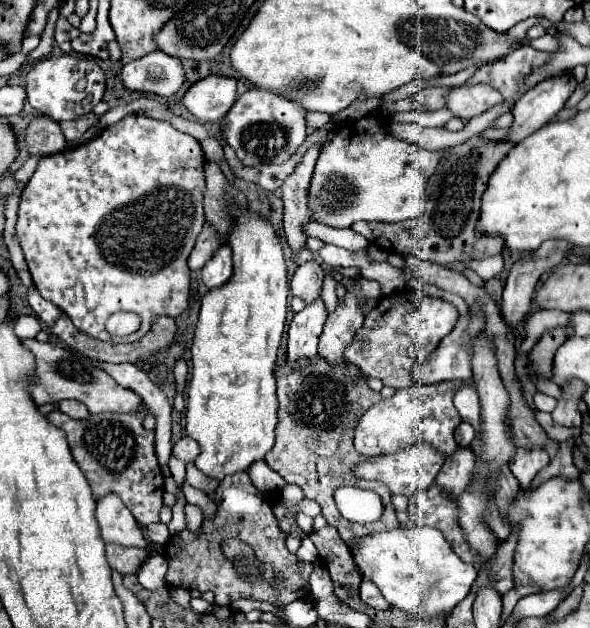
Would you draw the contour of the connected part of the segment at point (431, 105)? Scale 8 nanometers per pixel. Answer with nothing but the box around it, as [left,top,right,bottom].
[411,87,449,111]

